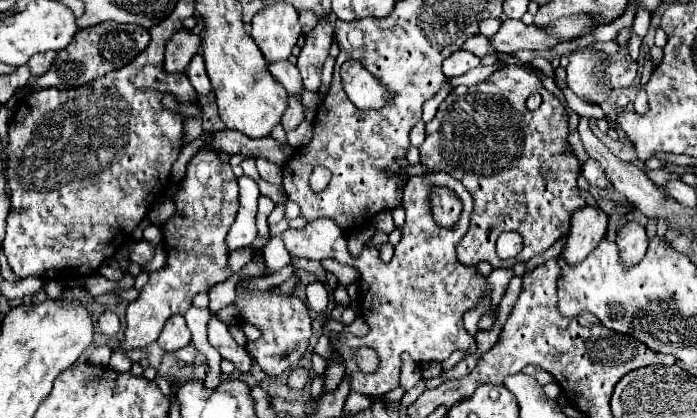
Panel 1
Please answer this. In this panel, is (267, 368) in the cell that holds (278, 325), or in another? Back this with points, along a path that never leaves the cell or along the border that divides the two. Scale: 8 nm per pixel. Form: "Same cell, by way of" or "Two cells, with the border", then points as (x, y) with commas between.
Same cell, by way of (281, 349), (260, 354)

